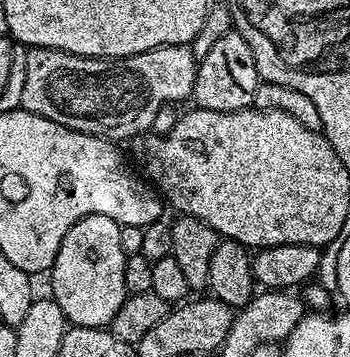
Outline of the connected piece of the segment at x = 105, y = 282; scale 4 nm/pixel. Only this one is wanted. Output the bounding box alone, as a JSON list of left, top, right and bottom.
[49,216,128,327]

